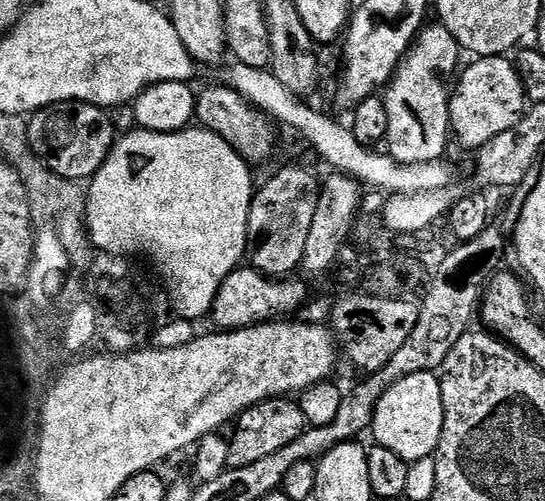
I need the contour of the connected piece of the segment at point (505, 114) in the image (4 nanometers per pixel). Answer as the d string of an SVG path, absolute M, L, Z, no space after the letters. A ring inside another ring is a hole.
M486 55L471 60L473 63L460 75L456 92L448 101L450 135L464 147L478 149L486 141L494 141L498 133L514 129L526 110L524 86L517 74L513 60L503 55Z

